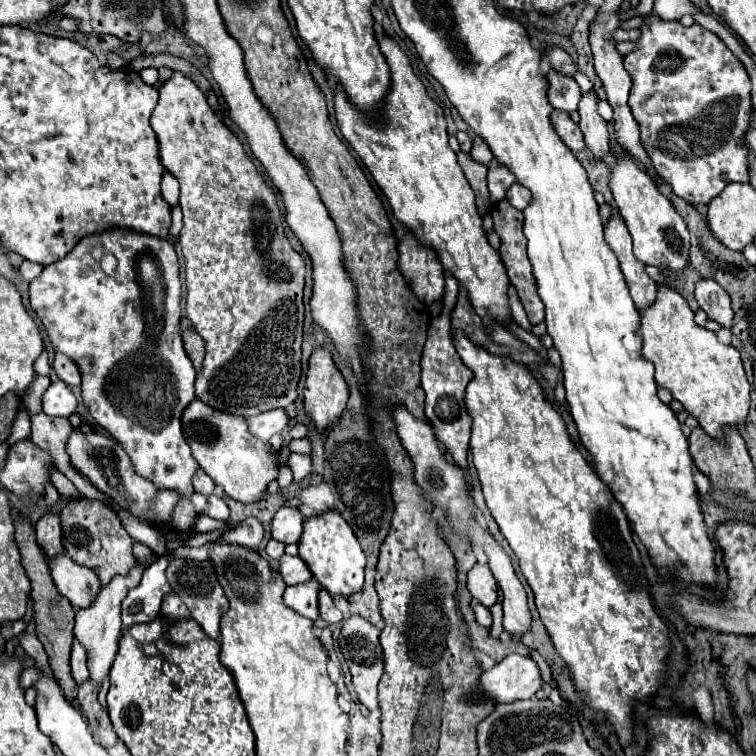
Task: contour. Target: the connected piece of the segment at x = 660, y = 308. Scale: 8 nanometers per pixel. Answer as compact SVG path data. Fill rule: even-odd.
M666 286L658 288L658 298L652 306L640 310L642 316L642 358L654 364L656 374L654 380L660 388L666 388L672 392L674 400L678 400L690 416L698 420L698 424L704 428L704 432L720 442L724 446L724 430L726 428L736 428L738 424L746 422L746 414L750 408L750 384L746 380L744 368L742 368L742 358L740 352L734 346L724 346L718 342L716 332L710 332L702 326L682 326L682 314L670 314L666 310Z

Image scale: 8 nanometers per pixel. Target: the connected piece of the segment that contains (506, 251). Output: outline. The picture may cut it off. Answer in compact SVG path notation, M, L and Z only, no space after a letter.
M502 200L498 204L492 206L492 218L494 218L494 230L498 232L502 244L500 244L500 256L502 256L502 262L508 270L508 276L510 276L510 282L512 286L516 288L518 292L518 298L530 318L532 324L538 324L544 320L544 304L536 292L536 280L532 276L532 268L530 268L530 260L526 256L526 236L522 232L522 220L524 220L524 214L520 210L516 210L514 206L510 206L508 200Z

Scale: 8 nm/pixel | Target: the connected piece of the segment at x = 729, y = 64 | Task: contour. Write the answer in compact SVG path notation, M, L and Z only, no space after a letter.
M648 16L646 22L642 24L642 38L638 40L640 48L626 54L624 56L624 68L626 72L630 74L632 78L632 90L630 90L630 108L632 108L632 114L636 118L636 122L640 124L640 138L642 138L642 144L644 144L644 150L648 152L656 172L668 180L672 184L672 190L676 196L684 198L686 202L690 204L708 204L712 198L716 198L726 184L730 182L748 182L748 146L746 146L746 134L748 130L752 128L752 104L750 104L750 78L742 66L742 62L726 48L726 44L712 32L708 32L706 28L698 26L698 24L692 24L690 28L682 26L680 22L672 20L672 22L666 22L666 20L660 20L658 16Z

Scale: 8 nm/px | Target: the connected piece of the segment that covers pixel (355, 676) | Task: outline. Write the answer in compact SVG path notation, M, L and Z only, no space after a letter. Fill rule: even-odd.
M352 616L348 622L344 622L342 626L342 634L340 634L340 650L348 662L348 668L352 672L352 682L358 694L358 700L368 708L374 710L378 708L378 682L382 676L382 646L378 642L380 630L376 626L372 626L368 620L364 620L362 616Z

